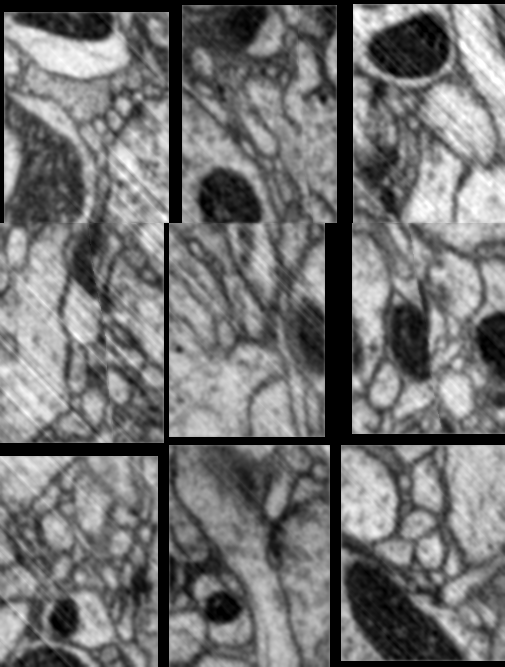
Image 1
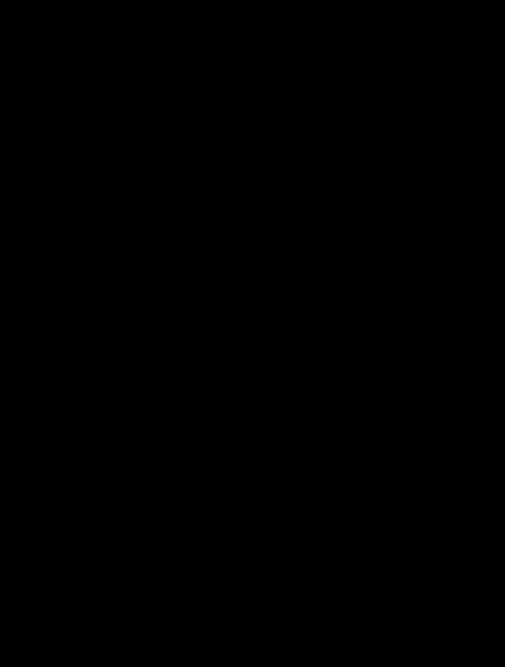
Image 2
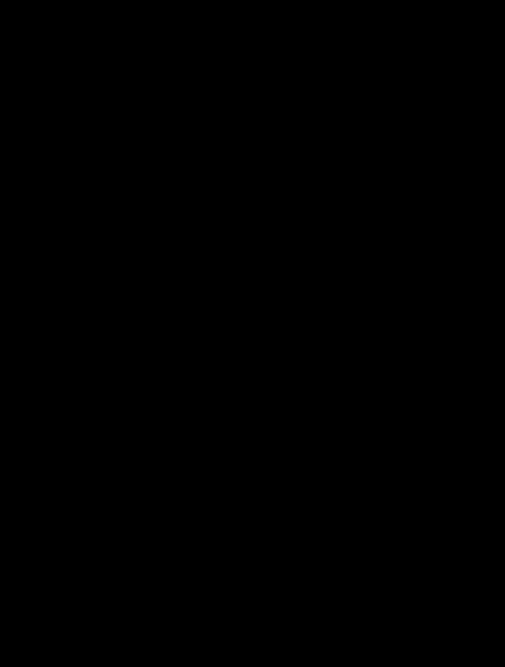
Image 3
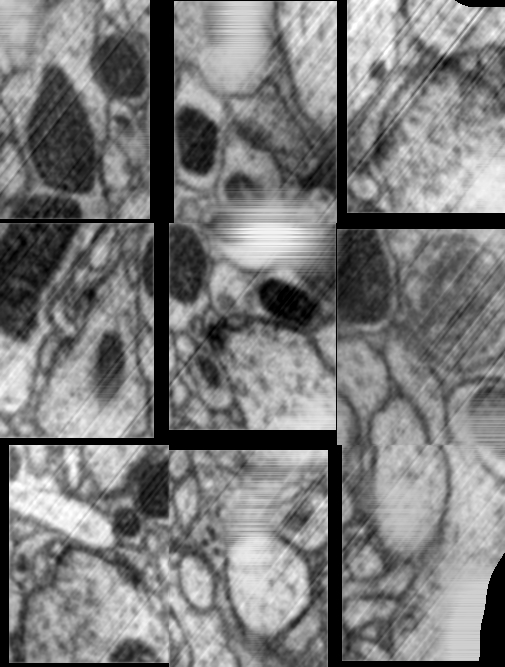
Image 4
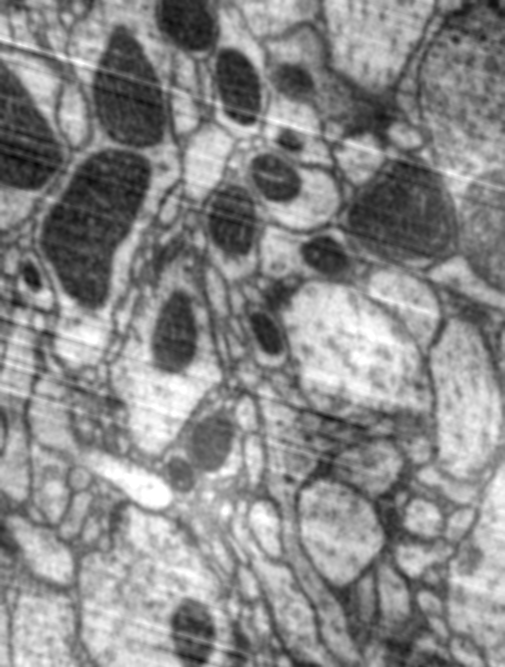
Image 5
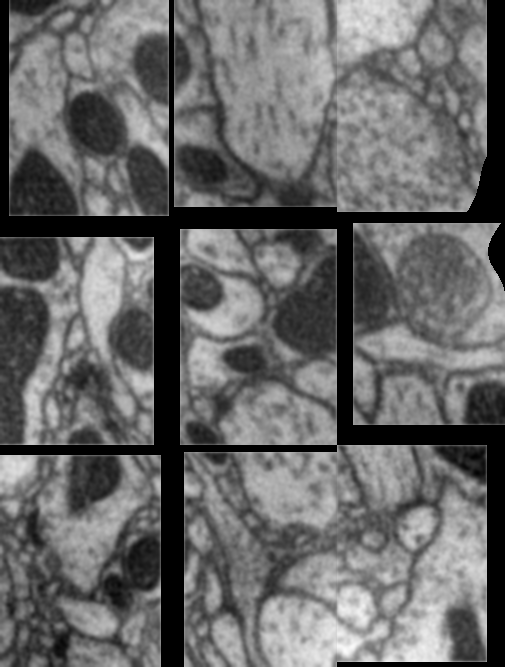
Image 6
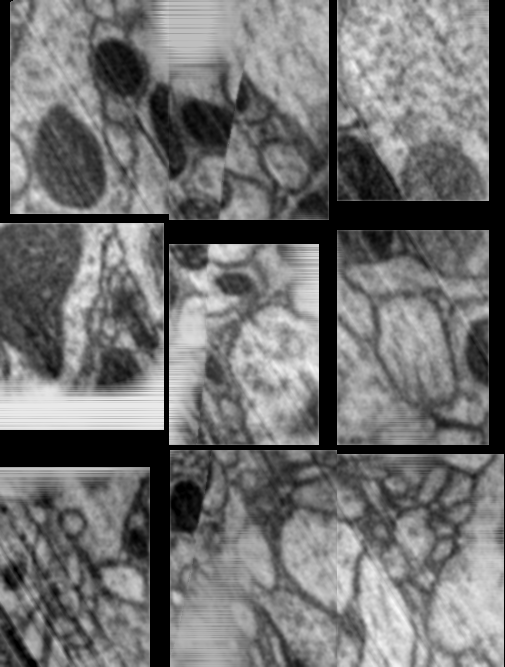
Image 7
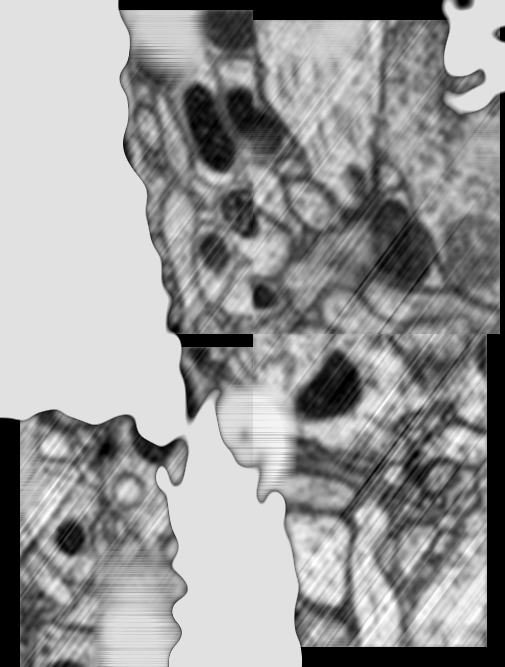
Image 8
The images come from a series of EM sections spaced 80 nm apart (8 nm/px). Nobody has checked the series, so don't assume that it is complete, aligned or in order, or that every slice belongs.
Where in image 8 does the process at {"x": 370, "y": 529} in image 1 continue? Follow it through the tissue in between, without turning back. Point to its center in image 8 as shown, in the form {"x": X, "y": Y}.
{"x": 308, "y": 548}

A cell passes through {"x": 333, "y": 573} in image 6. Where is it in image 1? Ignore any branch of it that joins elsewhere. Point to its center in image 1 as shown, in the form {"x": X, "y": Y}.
{"x": 427, "y": 215}

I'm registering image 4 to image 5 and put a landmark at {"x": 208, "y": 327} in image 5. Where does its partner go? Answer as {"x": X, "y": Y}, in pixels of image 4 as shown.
{"x": 136, "y": 371}

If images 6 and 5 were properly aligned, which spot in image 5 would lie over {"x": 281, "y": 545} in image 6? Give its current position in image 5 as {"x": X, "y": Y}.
{"x": 325, "y": 440}

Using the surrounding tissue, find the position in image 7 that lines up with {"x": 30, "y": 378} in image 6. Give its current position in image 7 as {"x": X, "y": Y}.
{"x": 67, "y": 296}

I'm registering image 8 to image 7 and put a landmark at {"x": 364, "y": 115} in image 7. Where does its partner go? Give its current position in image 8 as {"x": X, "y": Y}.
{"x": 403, "y": 177}

